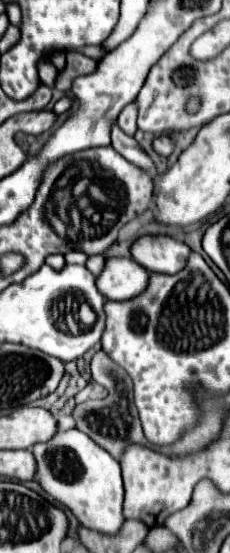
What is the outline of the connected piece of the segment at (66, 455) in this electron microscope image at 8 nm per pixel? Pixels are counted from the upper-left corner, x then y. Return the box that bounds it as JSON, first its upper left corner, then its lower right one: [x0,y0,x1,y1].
[30,430,124,534]

